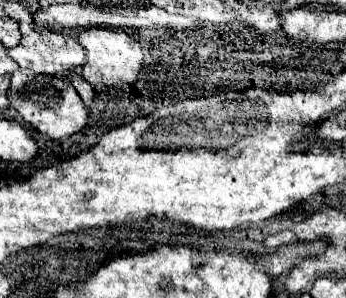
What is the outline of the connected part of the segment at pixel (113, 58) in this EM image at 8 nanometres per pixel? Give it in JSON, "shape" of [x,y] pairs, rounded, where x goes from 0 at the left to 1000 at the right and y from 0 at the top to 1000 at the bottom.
{"shape":[[[240,101],[228,107],[228,148],[246,161],[246,215],[234,228],[234,255],[257,282],[298,282],[298,289],[355,289],[390,282],[390,262],[413,248],[413,174],[402,141],[344,101]]]}

